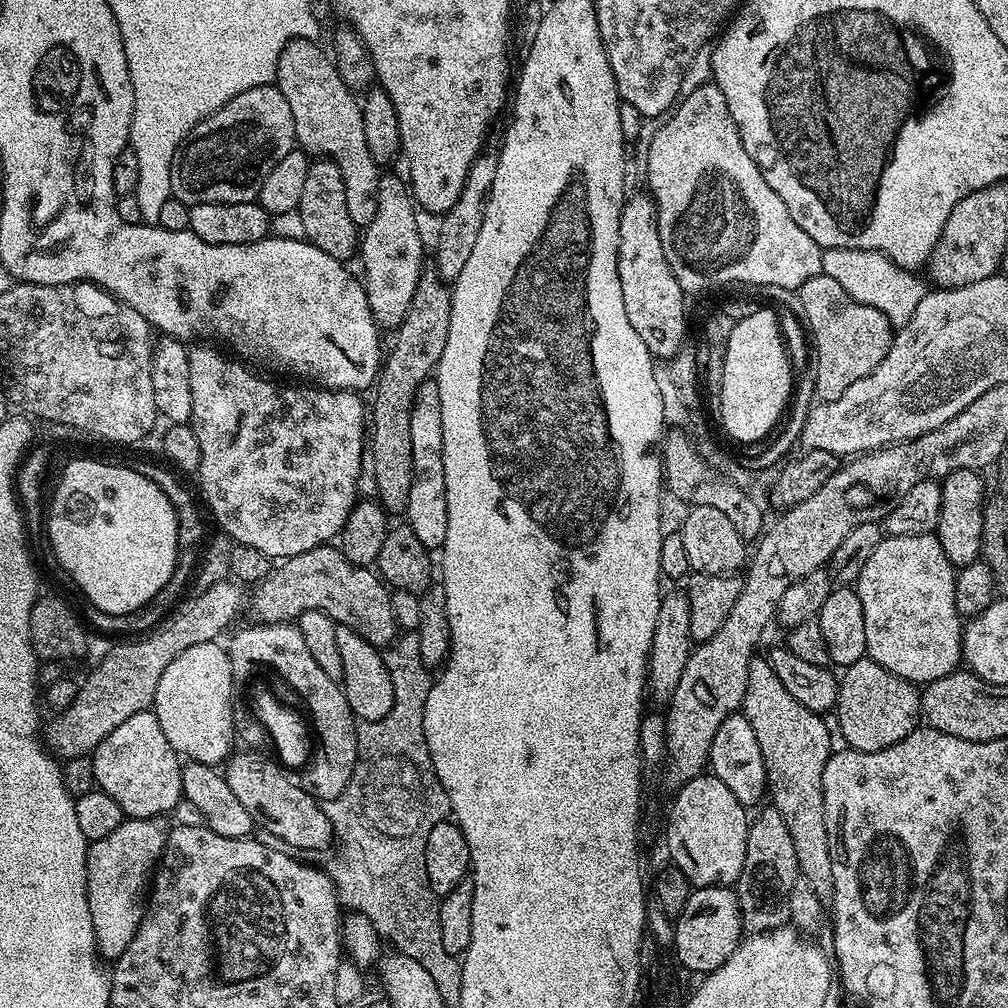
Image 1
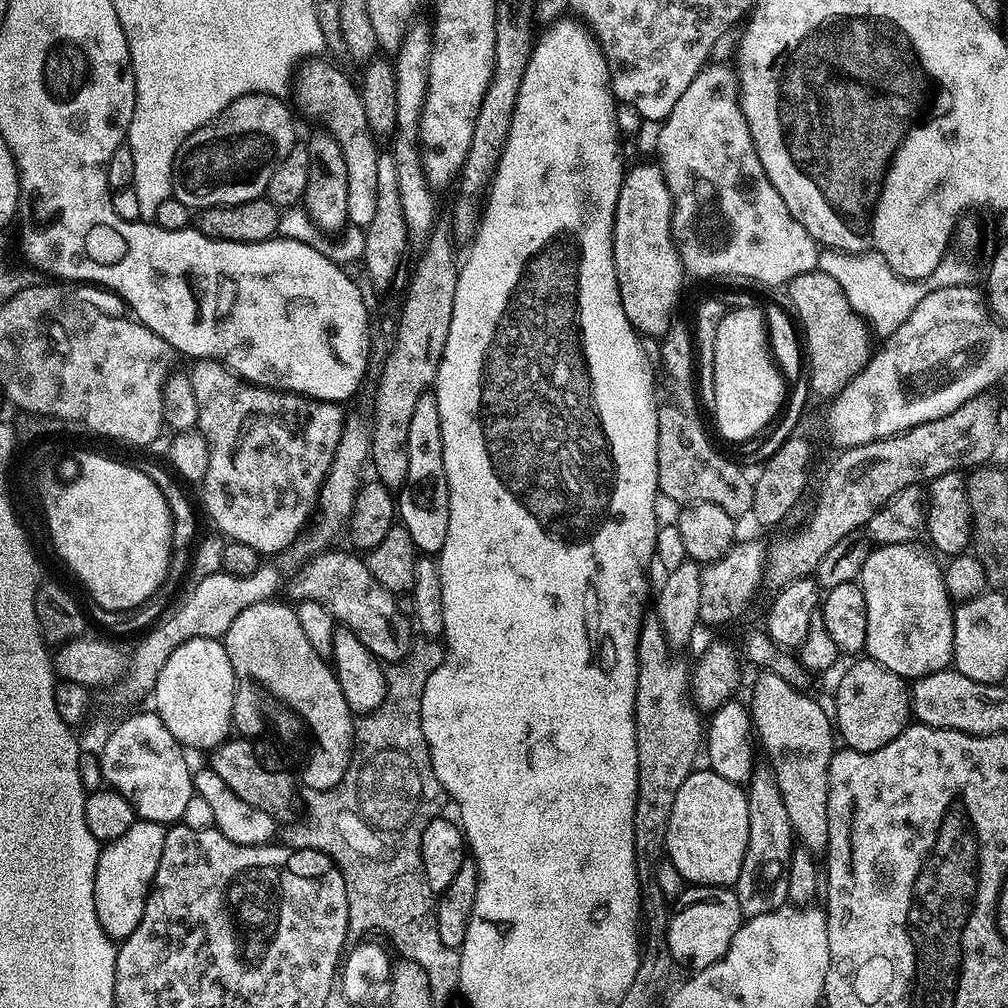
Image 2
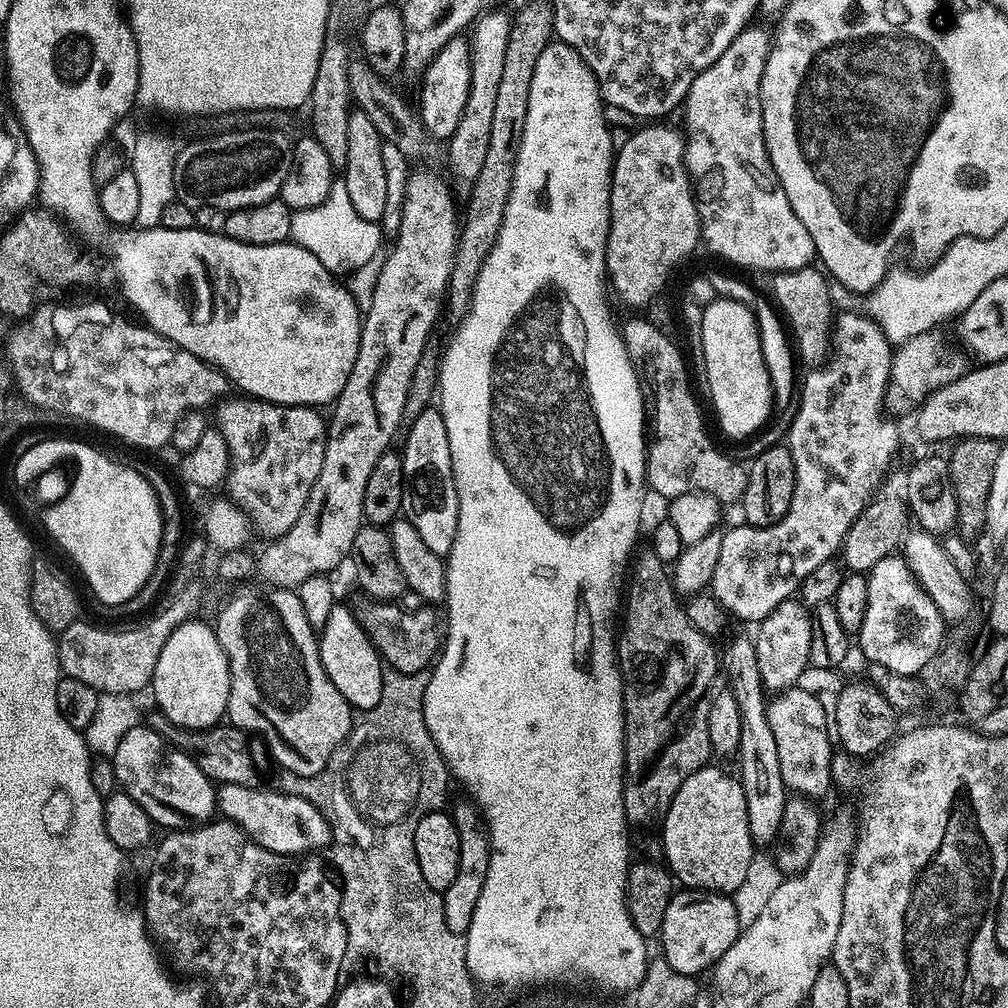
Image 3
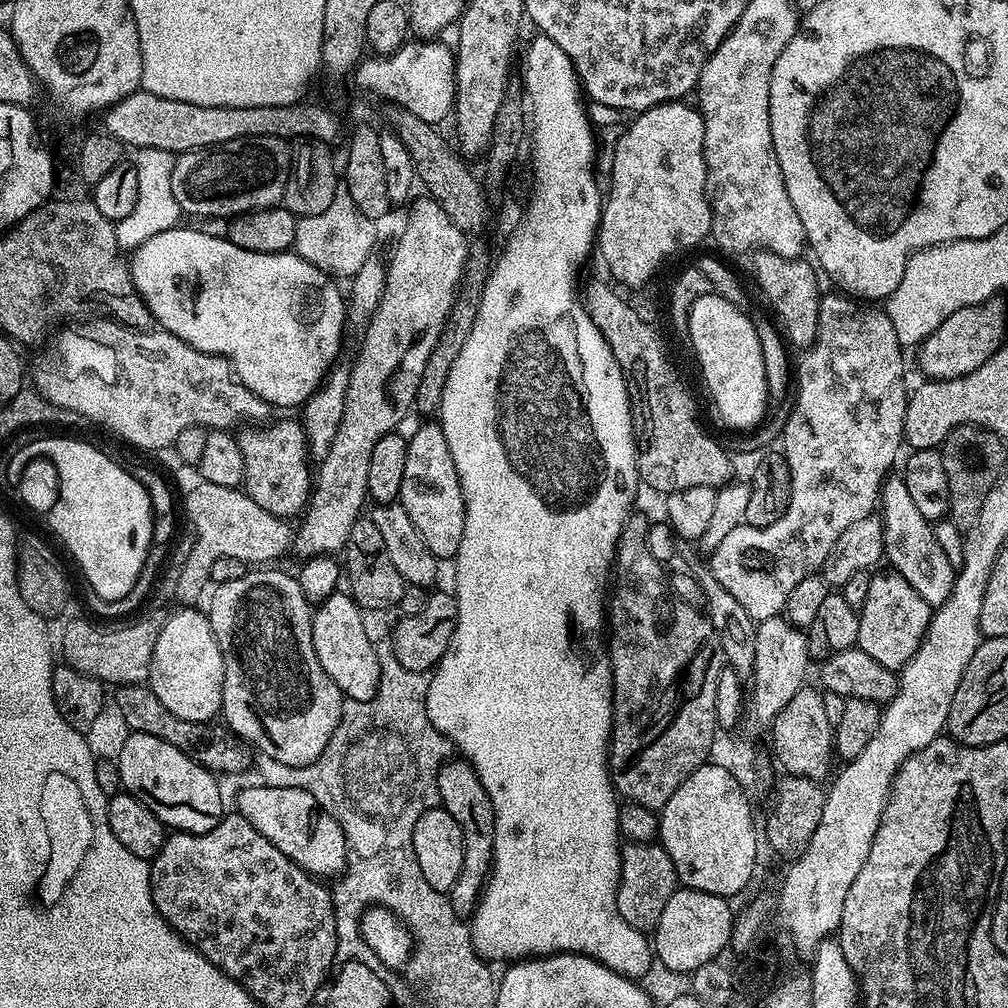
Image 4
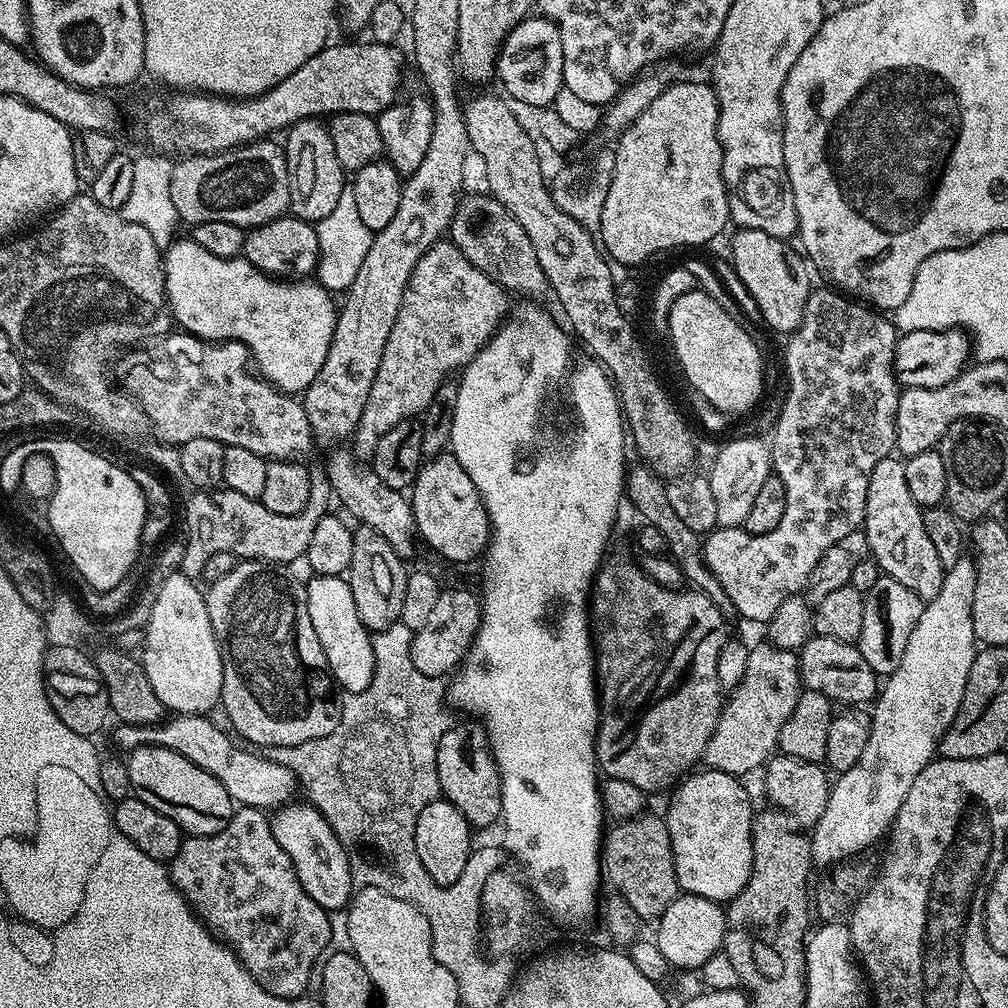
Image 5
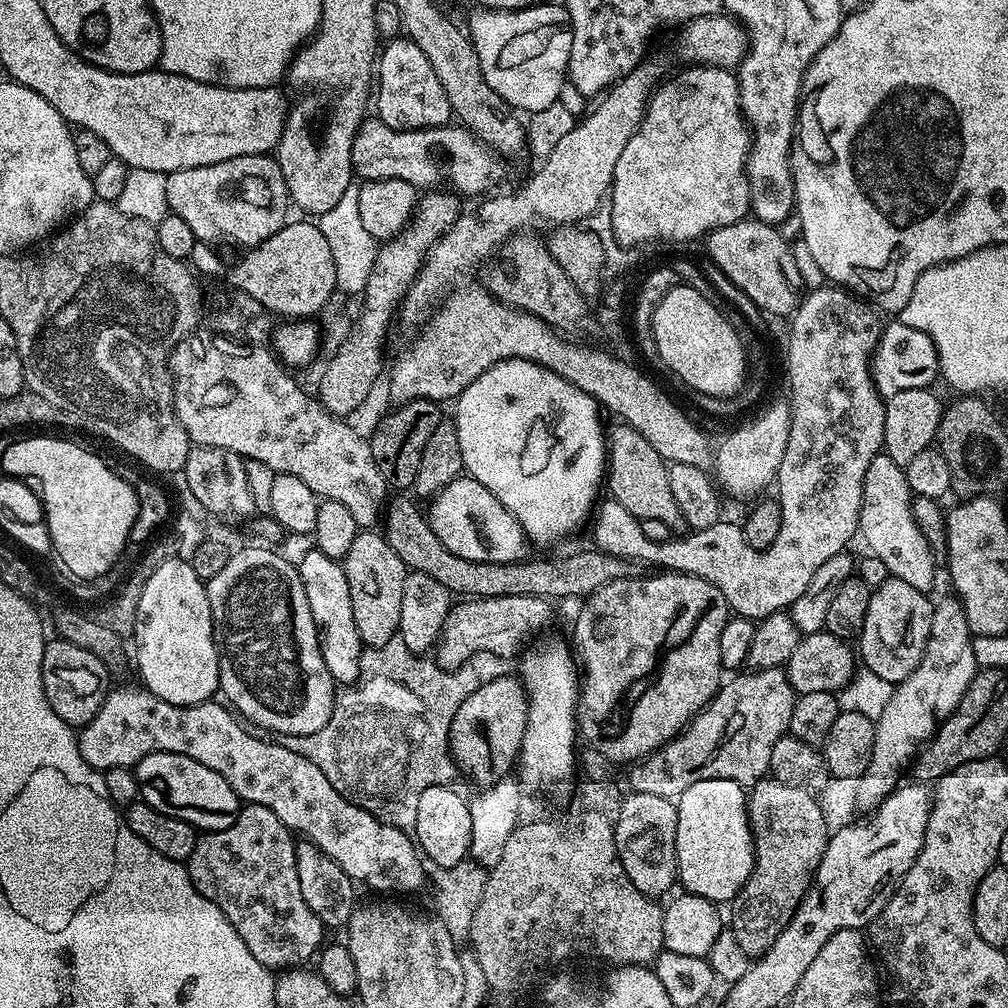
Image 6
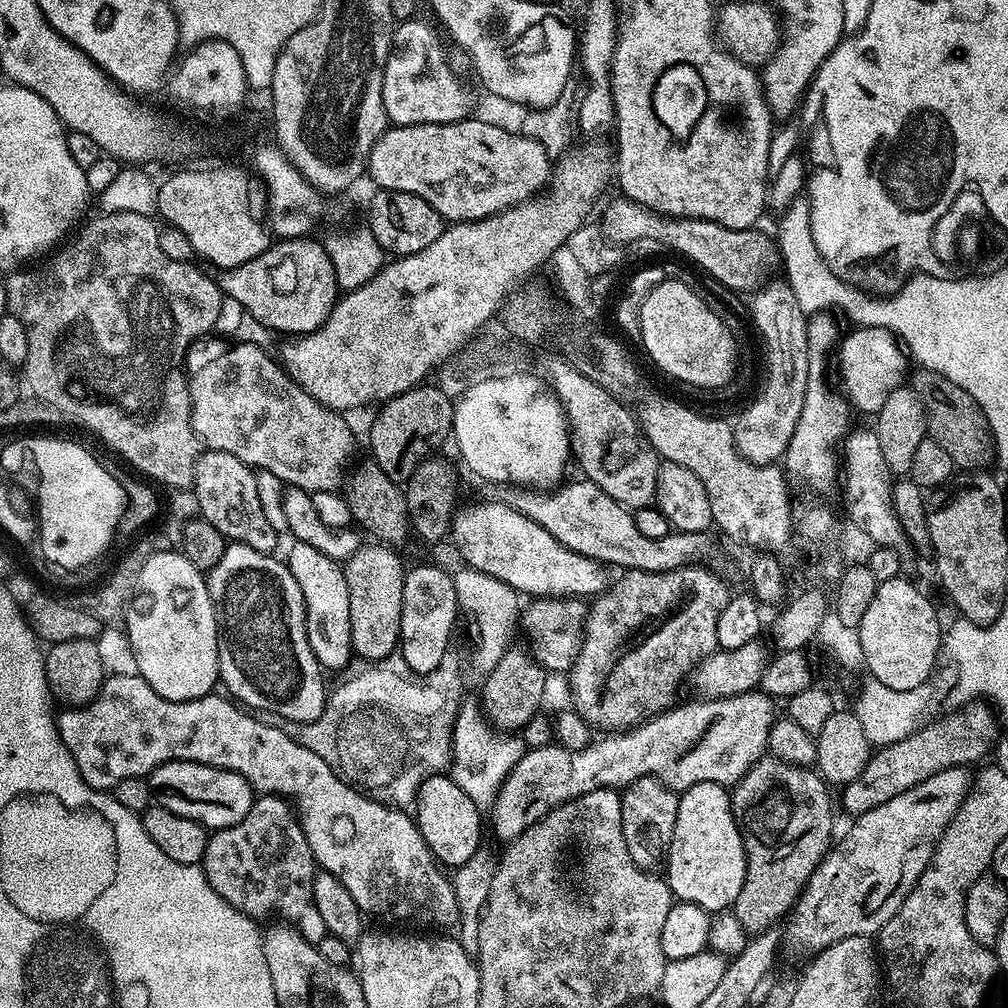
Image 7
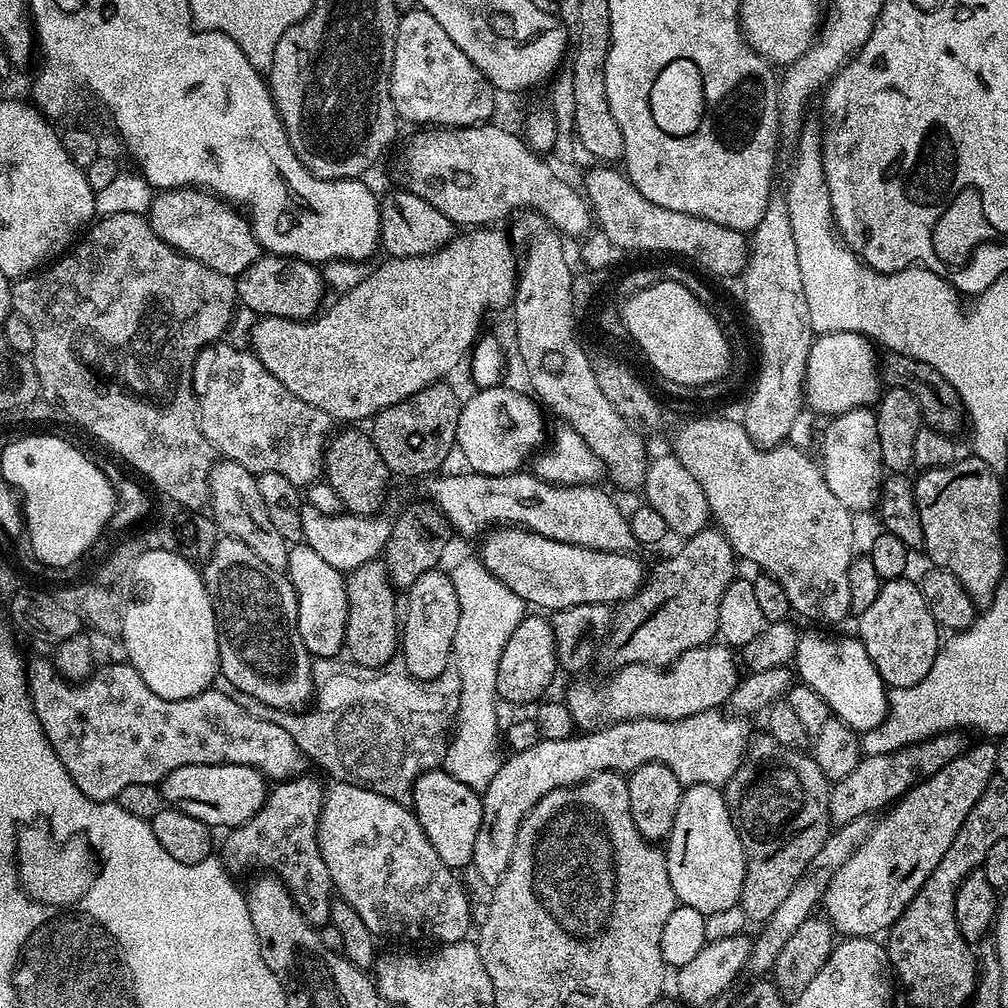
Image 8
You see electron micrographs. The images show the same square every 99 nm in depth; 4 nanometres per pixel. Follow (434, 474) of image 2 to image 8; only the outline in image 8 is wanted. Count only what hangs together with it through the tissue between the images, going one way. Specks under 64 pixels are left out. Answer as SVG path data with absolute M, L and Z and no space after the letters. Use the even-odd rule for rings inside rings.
M498 526L483 537L484 545L481 546L478 552L478 559L486 566L486 570L490 570L490 574L494 574L494 578L498 578L506 586L510 586L510 590L514 590L514 594L518 594L518 598L522 598L525 605L534 607L536 610L544 610L540 608L548 608L547 610L559 610L561 608L569 608L570 606L578 606L579 604L606 604L609 606L619 605L621 600L628 600L635 592L640 591L640 585L646 579L646 568L643 568L635 559L635 555L627 552L607 552L606 550L594 550L593 548L583 548L577 544L567 544L566 542L558 542L546 538L537 532L529 532L527 529L518 528L515 526Z

